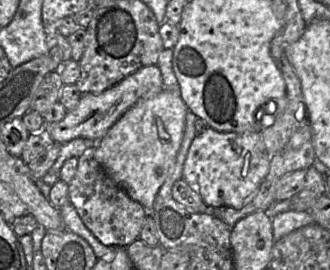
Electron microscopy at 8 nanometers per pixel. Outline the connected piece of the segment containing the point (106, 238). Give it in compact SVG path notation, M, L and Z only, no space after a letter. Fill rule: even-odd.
M95 148L86 149L77 159L76 173L67 184L69 202L82 223L101 244L110 247L127 247L139 238L148 210L132 200L105 174L95 158Z

